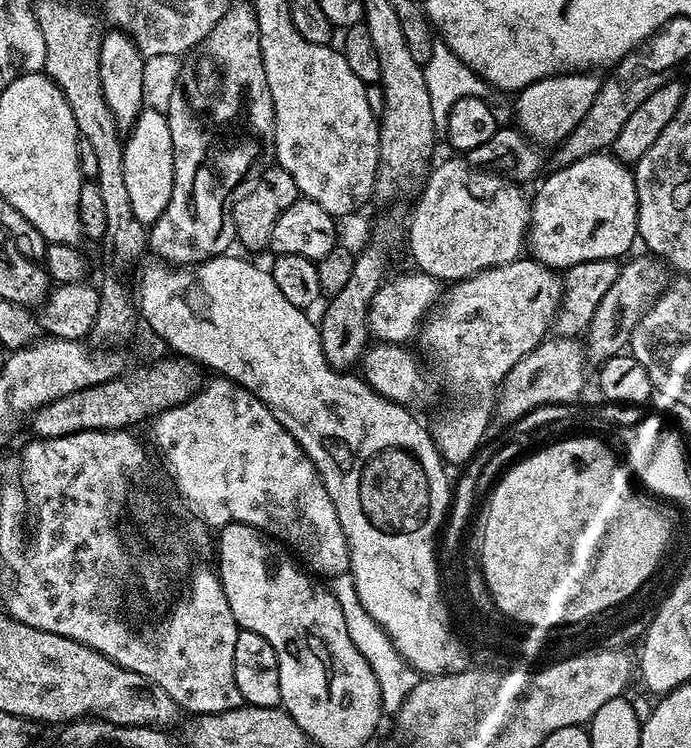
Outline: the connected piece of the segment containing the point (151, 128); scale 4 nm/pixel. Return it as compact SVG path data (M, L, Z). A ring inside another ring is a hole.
M147 107L141 111L124 140L124 173L134 218L146 226L155 224L174 190L174 142L170 142L167 115Z

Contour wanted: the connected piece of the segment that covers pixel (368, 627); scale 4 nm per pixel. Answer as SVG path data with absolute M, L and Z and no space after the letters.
M351 575L335 577L331 581L330 590L334 594L338 606L342 606L342 618L346 618L346 630L352 633L352 641L358 648L358 654L362 654L362 658L366 658L366 662L370 664L370 670L374 670L374 678L378 678L381 709L389 714L399 712L402 702L406 702L410 690L414 690L414 686L422 679L421 673L406 663L402 654L398 654L394 642L386 634L386 630L382 630L382 626L378 626L378 622L374 622L374 618L370 618L370 614L366 614L362 602L358 602L358 590L354 590Z

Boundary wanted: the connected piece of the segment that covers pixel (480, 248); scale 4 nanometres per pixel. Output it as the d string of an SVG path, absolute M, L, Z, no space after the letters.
M452 159L456 160L444 160L427 173L408 224L413 265L441 282L465 280L487 268L521 259L528 235L530 200L524 197L523 187L500 182L489 196L475 196L468 189L473 169L463 159Z

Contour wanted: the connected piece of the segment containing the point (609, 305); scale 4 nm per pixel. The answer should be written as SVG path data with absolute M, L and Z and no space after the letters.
M633 255L627 261L629 264L625 263L621 267L618 278L614 278L614 286L610 286L606 294L602 294L602 302L598 302L594 318L590 318L590 326L586 333L586 356L591 363L593 360L593 365L599 366L611 356L621 355L629 347L634 326L638 326L646 309L670 283L669 265L658 256L643 255Z

